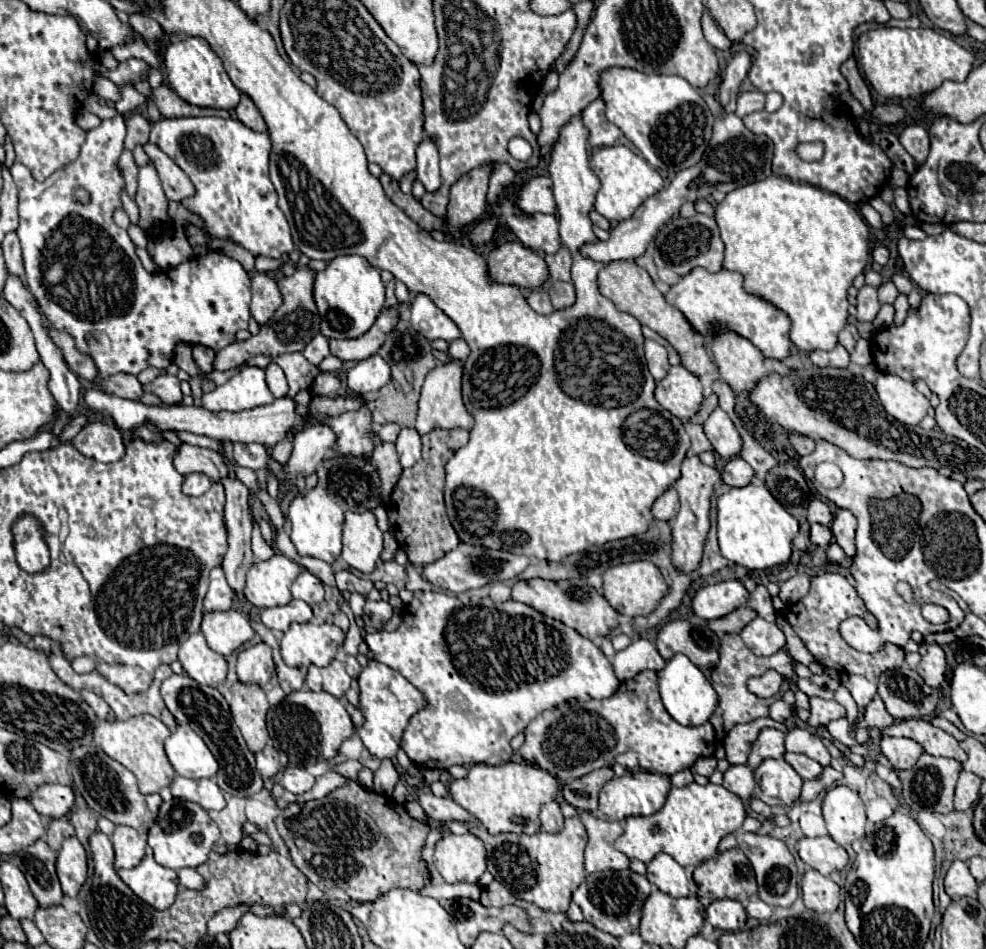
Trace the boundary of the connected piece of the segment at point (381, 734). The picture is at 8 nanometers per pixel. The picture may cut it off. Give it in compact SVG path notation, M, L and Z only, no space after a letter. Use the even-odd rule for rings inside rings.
M368 660L362 674L358 676L358 684L360 684L360 710L366 718L364 726L358 728L358 736L362 738L368 752L374 754L376 758L380 760L394 758L400 748L402 732L410 716L414 716L414 712L424 708L426 700L402 674L394 672L392 668L376 660Z

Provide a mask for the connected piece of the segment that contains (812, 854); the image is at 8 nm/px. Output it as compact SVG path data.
M830 836L800 838L798 854L808 866L824 876L830 876L834 870L842 870L848 864L848 852Z

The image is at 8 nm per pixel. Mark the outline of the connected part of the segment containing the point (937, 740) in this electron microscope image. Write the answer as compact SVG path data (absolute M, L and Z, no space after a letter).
M900 720L894 722L888 728L872 728L870 730L870 740L876 742L882 736L904 736L904 738L912 738L914 742L918 742L922 746L922 750L930 756L944 756L944 758L952 758L958 762L966 762L968 756L966 752L960 748L958 740L950 734L946 734L944 730L932 726L928 720Z

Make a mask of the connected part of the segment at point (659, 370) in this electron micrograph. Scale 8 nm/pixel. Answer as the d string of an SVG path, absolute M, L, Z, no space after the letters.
M646 340L644 350L646 350L646 360L648 360L648 370L654 376L654 380L660 382L668 374L668 368L670 368L668 352L662 344L658 344L654 340Z

